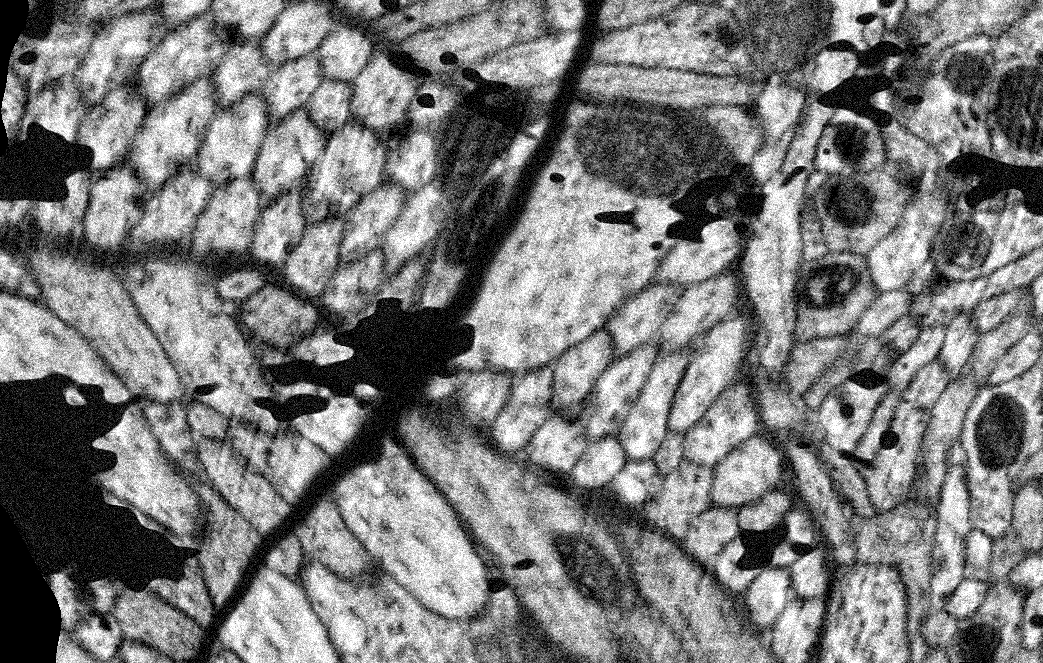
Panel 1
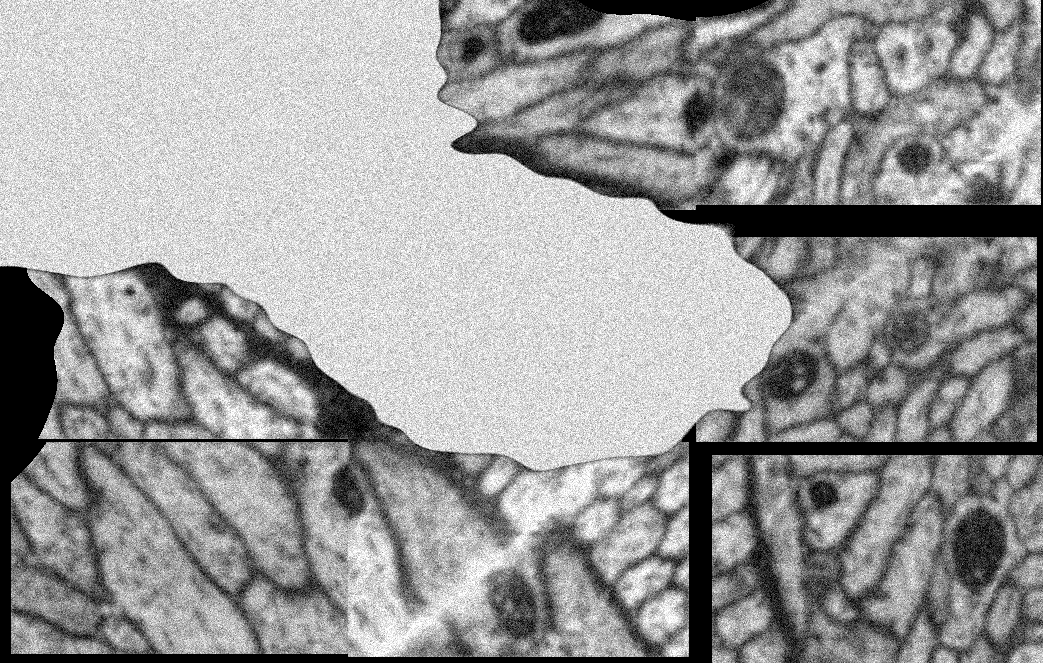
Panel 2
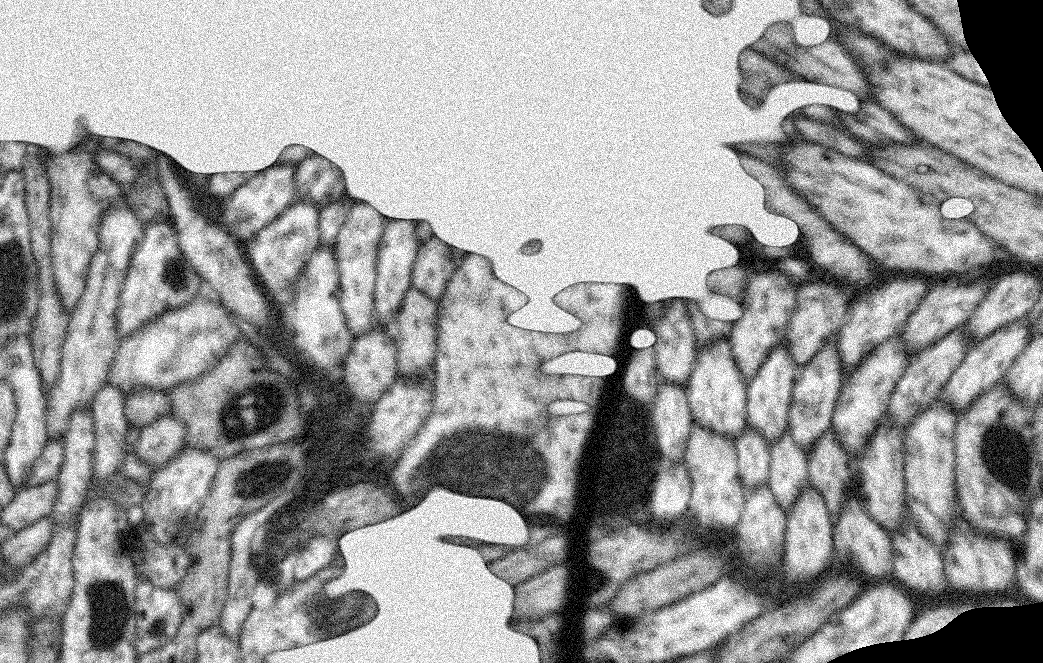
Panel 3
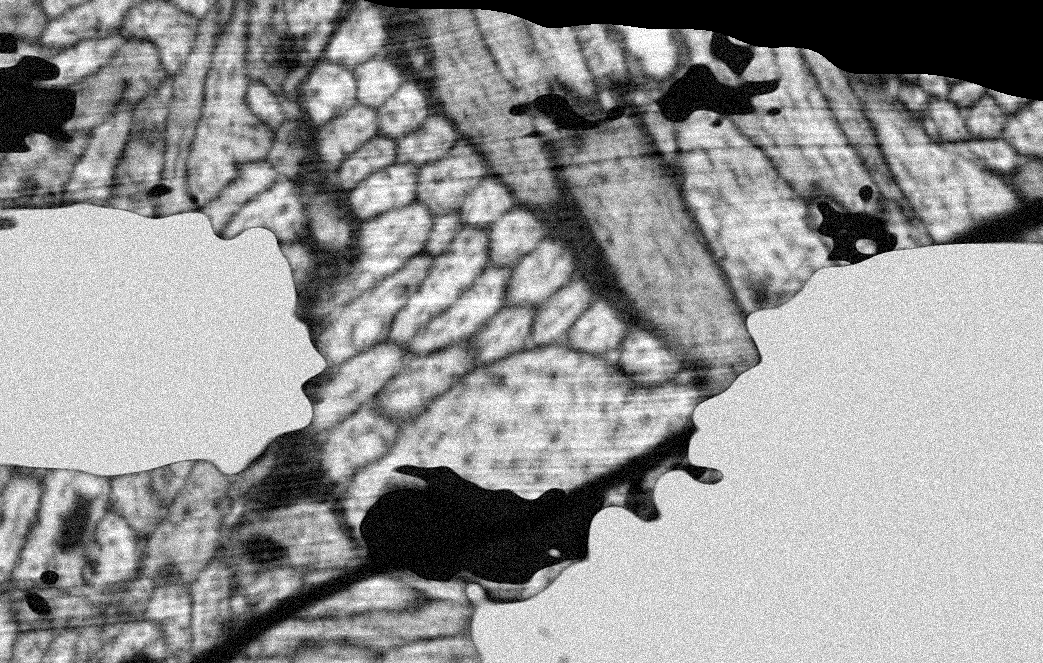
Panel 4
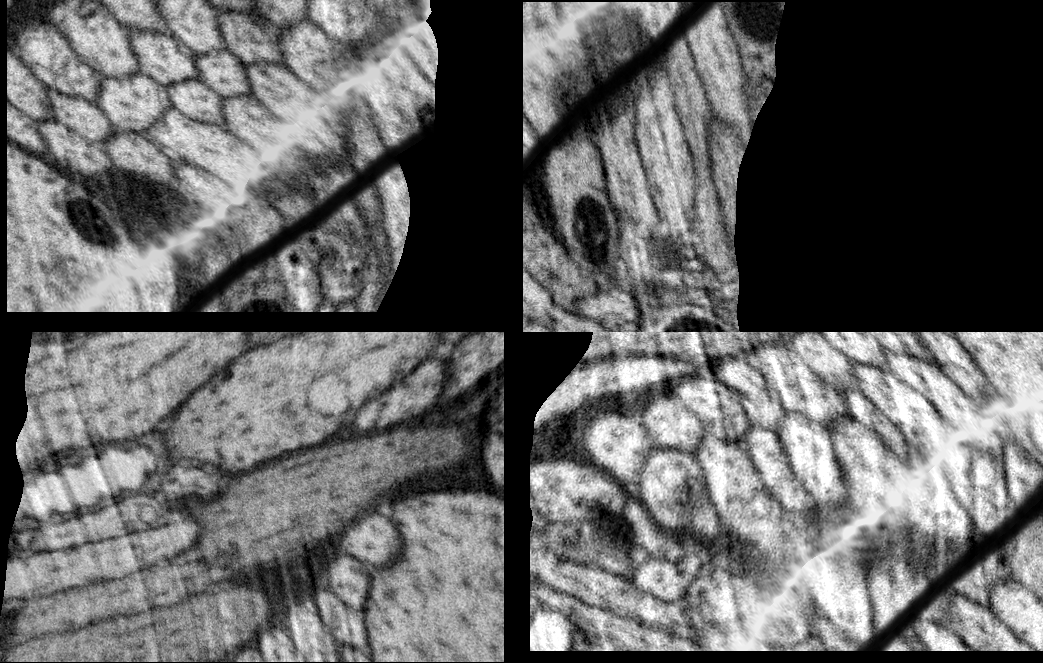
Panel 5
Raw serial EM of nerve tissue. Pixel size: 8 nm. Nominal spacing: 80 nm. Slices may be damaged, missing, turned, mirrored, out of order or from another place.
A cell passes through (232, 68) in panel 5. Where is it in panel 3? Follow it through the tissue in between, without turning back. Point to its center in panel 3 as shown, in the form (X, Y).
(787, 468)

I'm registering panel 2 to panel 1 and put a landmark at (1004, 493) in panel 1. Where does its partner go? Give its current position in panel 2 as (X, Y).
(979, 611)

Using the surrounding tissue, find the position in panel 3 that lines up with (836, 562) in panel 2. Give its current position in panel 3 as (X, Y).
(141, 213)

